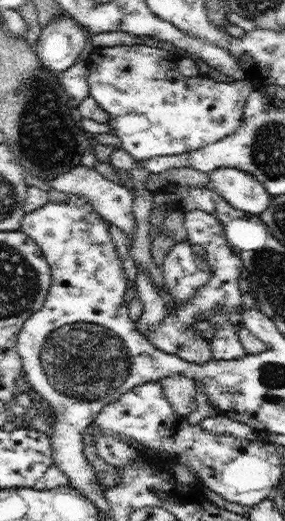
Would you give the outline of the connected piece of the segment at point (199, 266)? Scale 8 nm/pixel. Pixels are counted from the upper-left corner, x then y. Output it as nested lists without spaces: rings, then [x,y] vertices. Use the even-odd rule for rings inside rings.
[[[188,240],[175,243],[165,256],[163,262],[164,286],[176,303],[187,302],[196,293],[196,290],[212,277],[212,270],[208,262],[204,257],[194,254],[190,245],[191,243]]]

